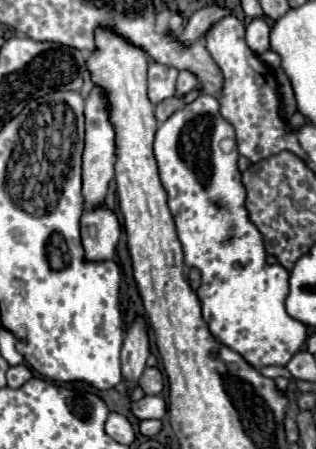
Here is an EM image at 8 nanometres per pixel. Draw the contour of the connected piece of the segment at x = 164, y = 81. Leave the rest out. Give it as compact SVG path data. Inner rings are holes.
M152 62L148 68L148 98L152 104L158 104L176 92L176 76L178 70L172 66L164 66Z

